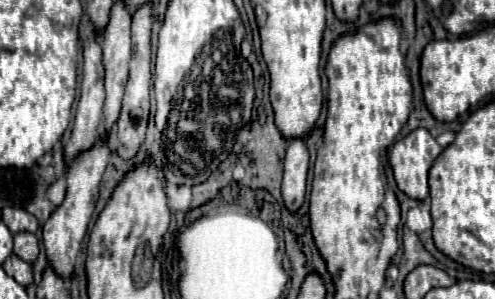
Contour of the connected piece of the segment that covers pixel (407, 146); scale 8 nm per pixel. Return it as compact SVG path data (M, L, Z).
M417 128L395 142L389 152L389 164L399 190L413 200L425 200L429 196L429 168L441 152L443 148L425 128Z

